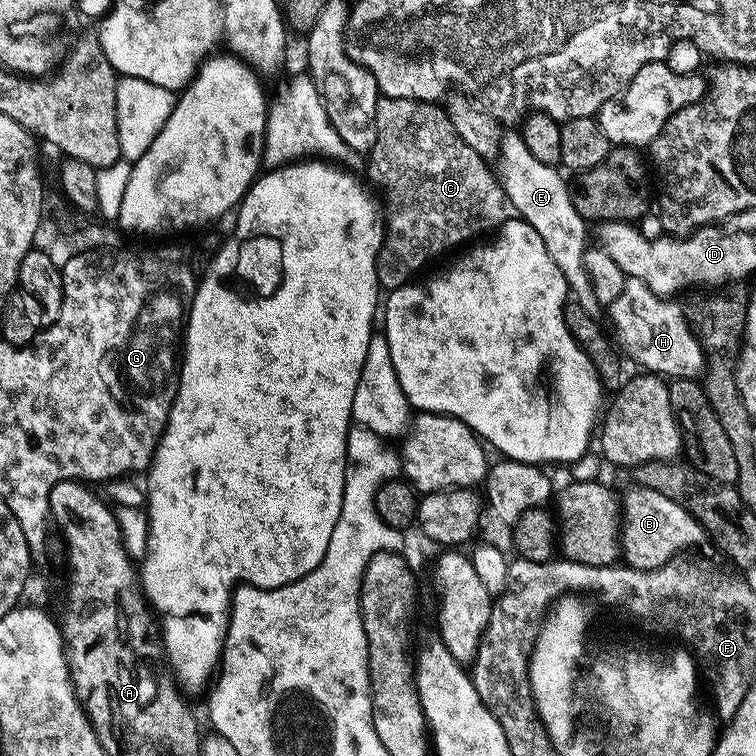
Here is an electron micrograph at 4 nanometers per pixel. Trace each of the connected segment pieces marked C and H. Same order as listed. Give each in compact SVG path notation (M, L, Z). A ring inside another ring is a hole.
M380 96L377 102L377 141L366 156L366 173L374 183L380 187L380 192L384 195L384 204L382 200L382 219L384 222L384 244L380 248L380 253L376 259L376 282L381 289L391 290L401 288L406 283L413 279L412 276L427 260L432 260L435 256L443 254L447 248L459 249L460 243L463 240L471 241L473 238L483 237L485 234L491 233L493 230L505 224L507 220L513 219L516 216L516 207L514 202L510 200L506 194L506 190L500 185L499 175L490 169L489 161L480 157L470 146L459 137L458 131L451 124L447 111L436 102L426 100L411 100L410 98L390 98L389 96Z
M625 279L622 294L610 305L612 328L623 355L641 364L643 371L661 378L691 380L704 370L704 351L677 301L654 294L641 280ZM624 347L624 348L623 348ZM628 355L628 356L627 356Z

